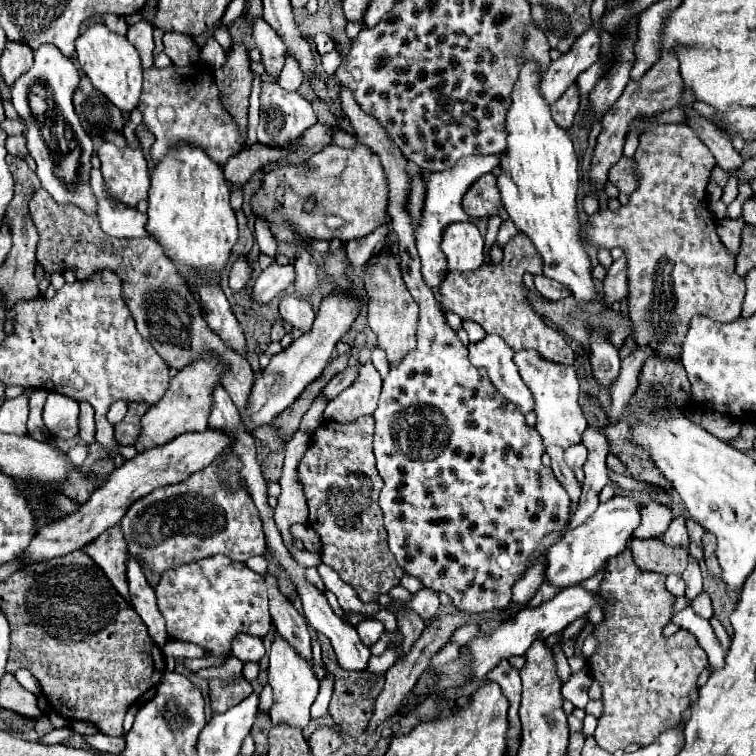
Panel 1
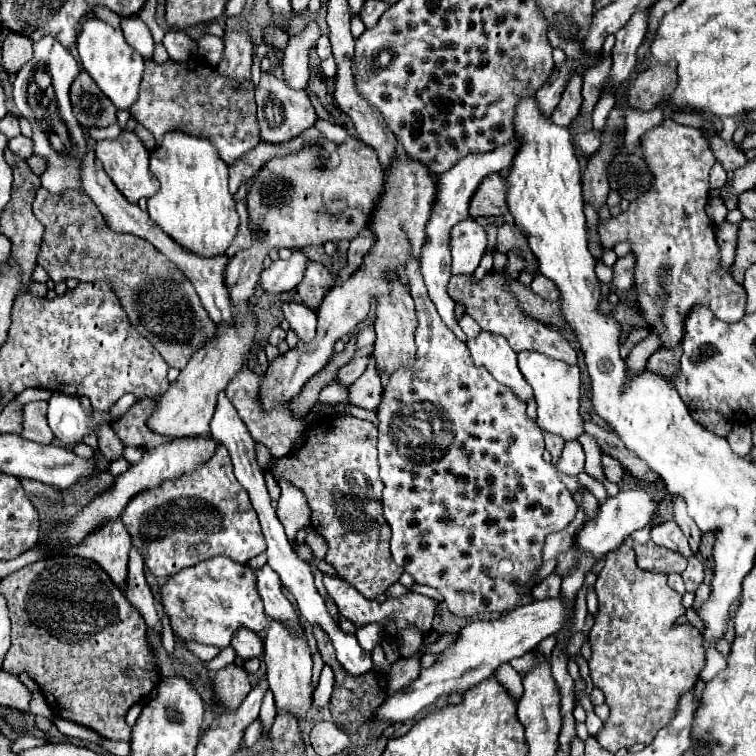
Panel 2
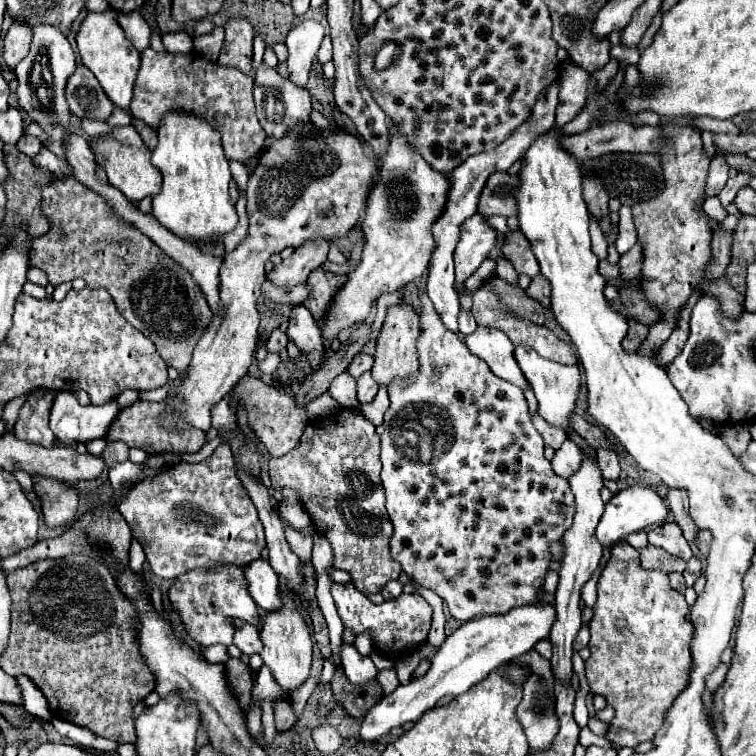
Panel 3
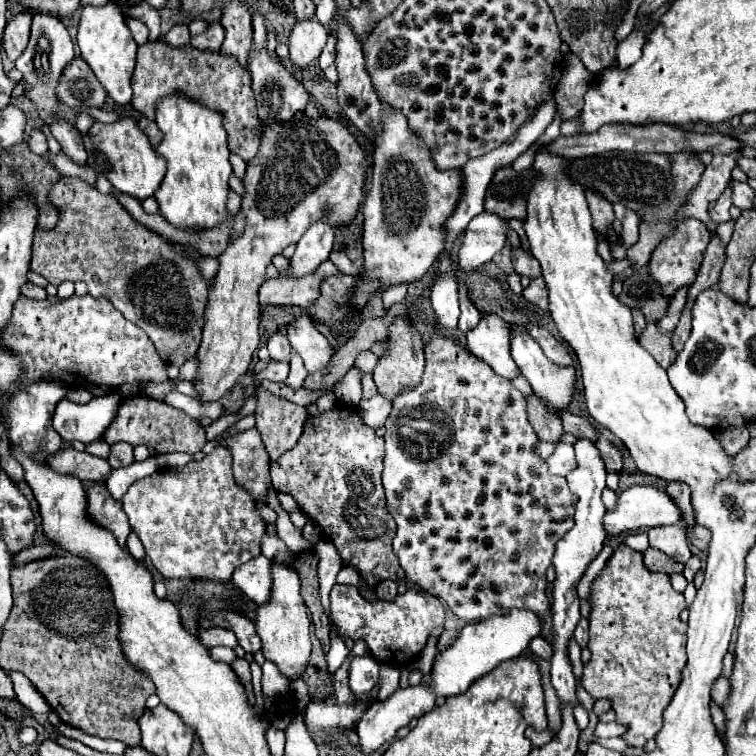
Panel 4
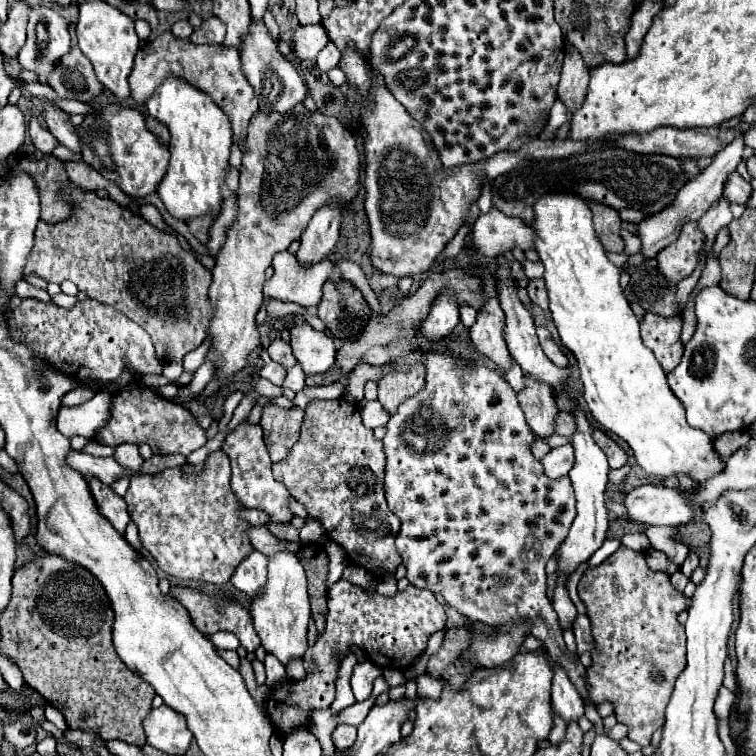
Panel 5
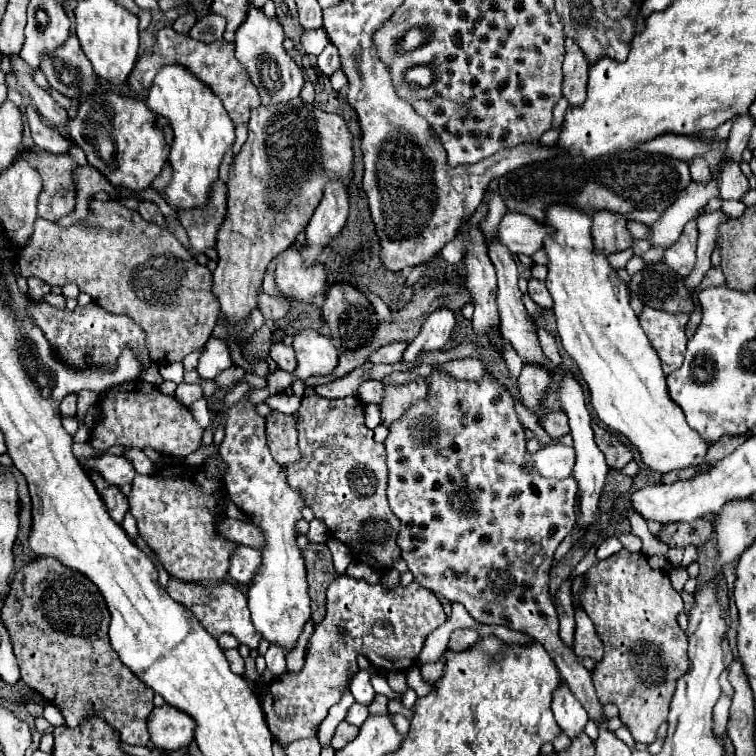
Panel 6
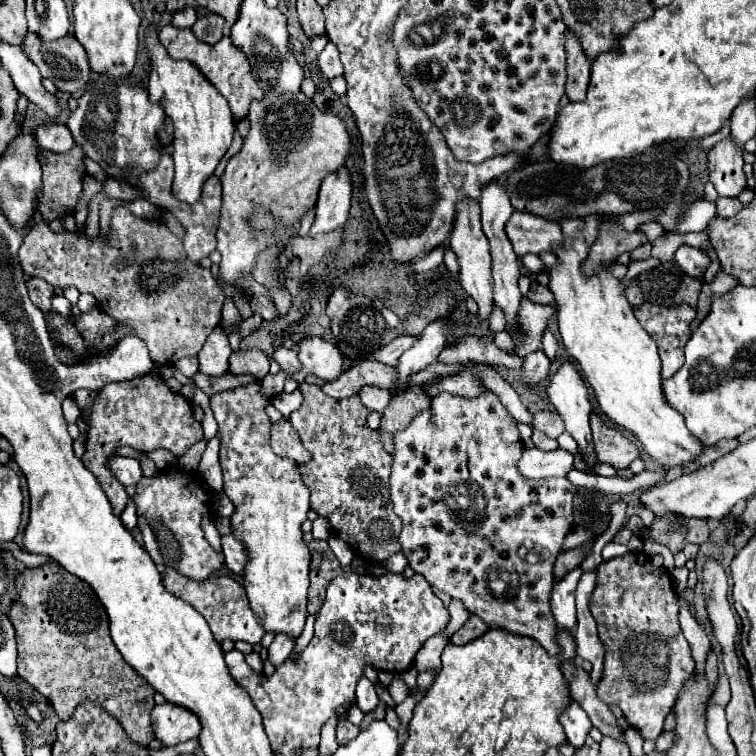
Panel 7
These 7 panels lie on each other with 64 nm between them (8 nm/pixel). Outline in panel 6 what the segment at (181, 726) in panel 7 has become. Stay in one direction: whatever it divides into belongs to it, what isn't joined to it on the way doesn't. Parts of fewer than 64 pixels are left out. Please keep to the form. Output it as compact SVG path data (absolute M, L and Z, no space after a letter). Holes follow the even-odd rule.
M164 704L160 708L154 708L148 718L148 732L150 740L156 748L164 750L176 750L182 746L188 746L194 740L194 720L186 716L186 712Z

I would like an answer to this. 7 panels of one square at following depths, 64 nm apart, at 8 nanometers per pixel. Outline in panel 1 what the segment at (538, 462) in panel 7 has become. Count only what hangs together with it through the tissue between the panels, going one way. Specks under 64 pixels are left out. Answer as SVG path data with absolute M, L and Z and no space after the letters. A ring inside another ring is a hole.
M578 442L578 444L570 446L570 448L566 448L564 450L564 460L566 460L566 464L568 464L570 470L582 468L584 462L586 462L586 448L584 448L584 444Z

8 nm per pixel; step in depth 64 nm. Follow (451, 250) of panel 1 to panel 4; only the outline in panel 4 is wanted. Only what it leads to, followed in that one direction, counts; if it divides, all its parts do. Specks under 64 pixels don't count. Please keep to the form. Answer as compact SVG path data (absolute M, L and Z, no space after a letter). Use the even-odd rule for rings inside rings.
M492 212L478 214L464 230L464 240L458 250L460 270L472 272L480 264L490 262L508 242L508 222ZM463 282L458 283L458 291L461 311L460 324L458 324L458 328L464 330L464 332L468 332L468 330L472 330L472 328L480 322L482 314L480 314L480 312L474 308L474 304L470 302Z

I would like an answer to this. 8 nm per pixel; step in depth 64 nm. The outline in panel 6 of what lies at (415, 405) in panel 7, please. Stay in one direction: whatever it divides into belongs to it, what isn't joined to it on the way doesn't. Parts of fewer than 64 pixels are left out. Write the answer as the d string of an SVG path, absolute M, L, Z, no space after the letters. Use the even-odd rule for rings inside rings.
M416 380L412 384L398 386L398 388L388 386L386 396L380 404L382 422L390 426L396 420L400 420L406 414L406 408L410 408L410 404L416 404L418 400L426 398L426 392L428 392L428 384L424 380Z

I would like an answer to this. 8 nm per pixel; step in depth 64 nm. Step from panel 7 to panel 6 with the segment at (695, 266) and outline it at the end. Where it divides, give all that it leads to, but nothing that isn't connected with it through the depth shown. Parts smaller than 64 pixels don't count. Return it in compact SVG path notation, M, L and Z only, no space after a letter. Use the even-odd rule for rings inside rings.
M688 222L684 226L682 236L678 242L666 252L664 262L678 274L678 276L688 276L696 264L696 246L698 240L697 224Z

